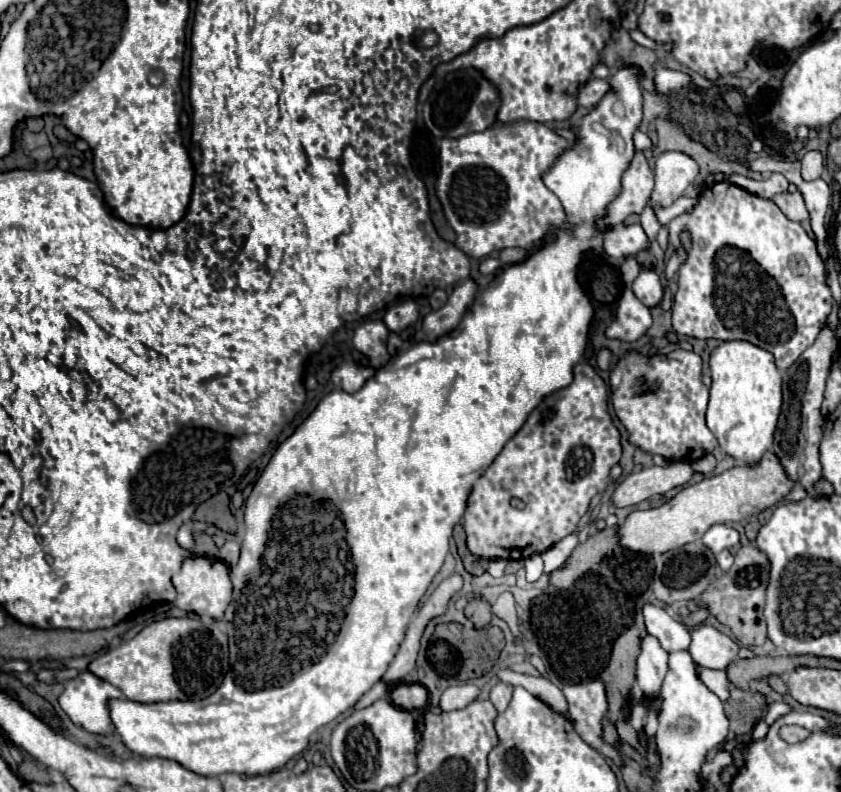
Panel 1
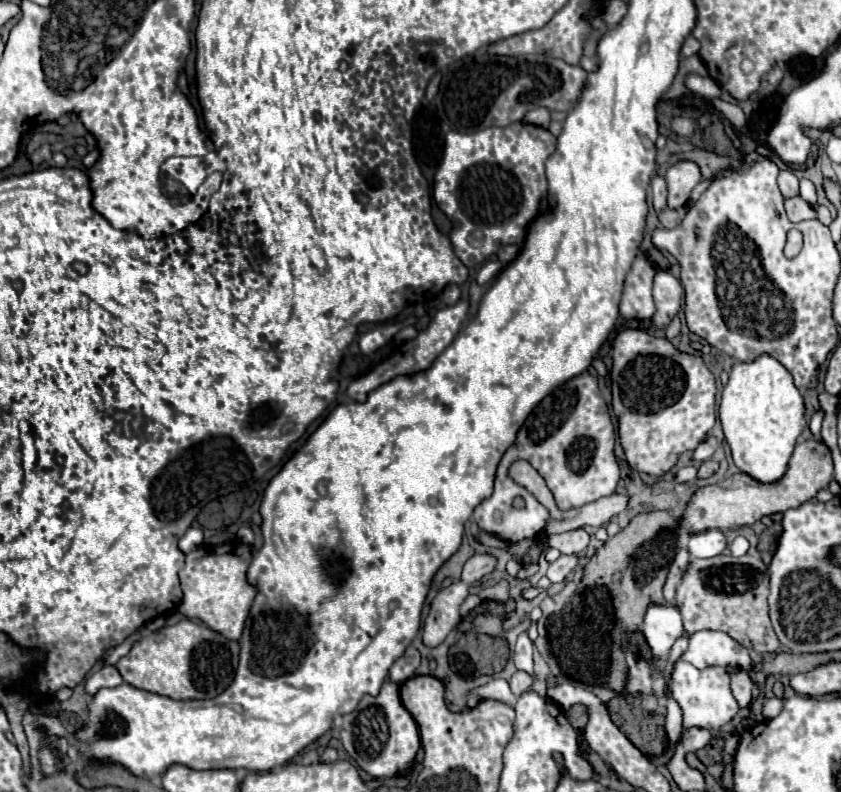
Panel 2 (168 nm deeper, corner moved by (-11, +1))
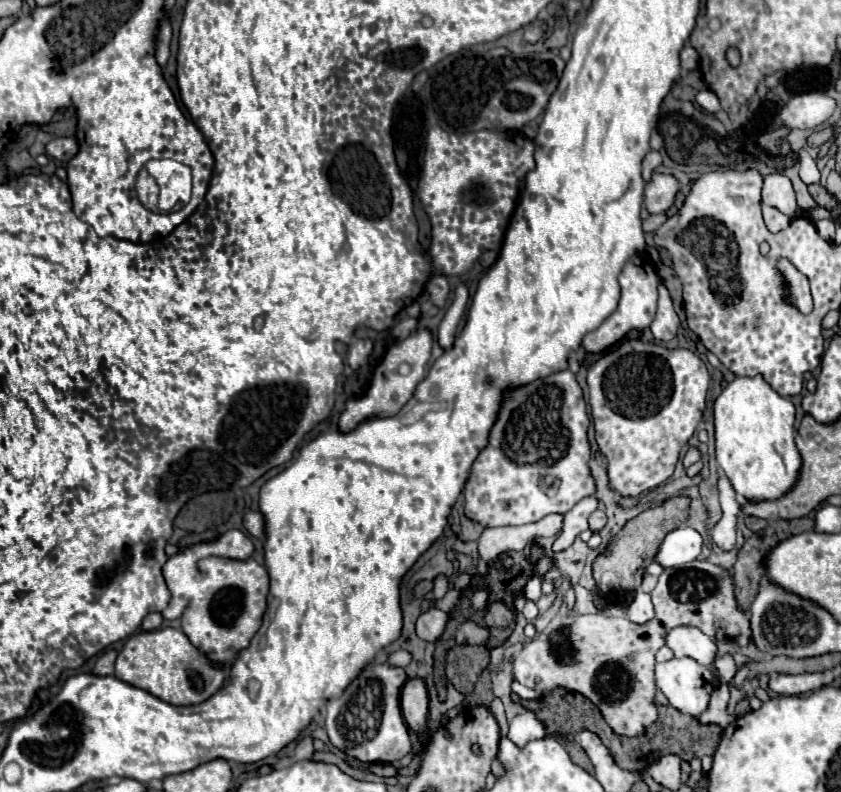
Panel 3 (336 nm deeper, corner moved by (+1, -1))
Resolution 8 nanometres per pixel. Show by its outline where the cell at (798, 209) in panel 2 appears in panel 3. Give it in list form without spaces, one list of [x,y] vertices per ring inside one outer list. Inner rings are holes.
[[[762,206],[762,216],[764,216],[764,222],[766,222],[766,228],[776,234],[780,230],[784,230],[792,220],[788,216],[784,216],[782,212],[778,212],[776,208],[770,208],[770,206]]]

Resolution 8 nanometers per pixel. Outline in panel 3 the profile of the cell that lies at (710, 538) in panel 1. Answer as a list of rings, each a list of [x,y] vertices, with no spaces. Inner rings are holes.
[[[680,526],[664,538],[654,560],[662,568],[674,568],[690,560],[696,560],[700,550],[702,550],[702,536],[694,528]]]

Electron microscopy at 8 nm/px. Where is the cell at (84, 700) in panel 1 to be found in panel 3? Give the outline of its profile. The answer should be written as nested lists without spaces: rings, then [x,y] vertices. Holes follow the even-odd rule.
[[[106,650],[98,660],[96,660],[96,666],[94,666],[94,674],[98,676],[110,676],[114,674],[114,660],[116,660],[116,650]]]

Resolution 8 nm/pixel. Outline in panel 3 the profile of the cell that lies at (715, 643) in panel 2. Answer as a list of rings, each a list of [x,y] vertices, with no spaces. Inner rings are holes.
[[[694,626],[672,628],[666,634],[666,646],[670,646],[676,658],[688,656],[704,666],[710,666],[716,660],[716,652],[718,652],[714,640]]]

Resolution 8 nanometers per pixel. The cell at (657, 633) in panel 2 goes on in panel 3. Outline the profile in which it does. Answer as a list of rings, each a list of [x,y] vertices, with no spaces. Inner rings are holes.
[[[636,590],[632,602],[626,606],[626,616],[628,616],[628,620],[640,622],[640,624],[652,620],[654,618],[654,608],[652,608],[650,594],[646,594],[642,590]]]

